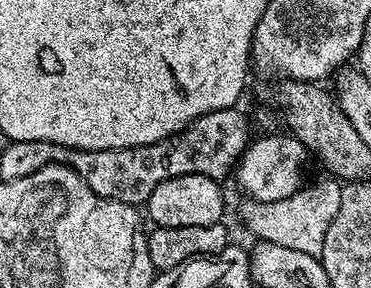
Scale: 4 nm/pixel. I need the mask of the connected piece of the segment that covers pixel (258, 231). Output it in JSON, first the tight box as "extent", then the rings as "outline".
{"extent":[240,179,343,258],"outline":[[[325,179],[308,192],[297,192],[290,198],[283,198],[280,201],[245,199],[245,203],[240,208],[243,224],[259,241],[280,244],[282,247],[297,249],[298,252],[319,258],[322,246],[325,244],[326,232],[329,231],[330,224],[338,214],[343,190],[343,185],[337,179]]]}

